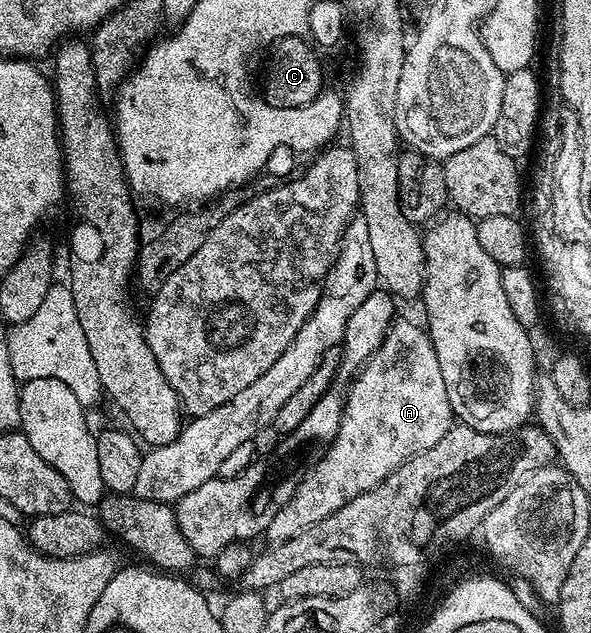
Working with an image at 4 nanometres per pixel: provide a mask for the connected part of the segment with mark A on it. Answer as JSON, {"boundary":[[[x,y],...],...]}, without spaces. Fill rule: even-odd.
{"boundary":[[[396,320],[383,335],[378,349],[363,362],[351,390],[346,390],[343,402],[343,418],[335,436],[326,446],[323,458],[311,469],[307,478],[300,480],[286,505],[269,523],[266,536],[278,543],[297,535],[300,529],[316,525],[321,519],[333,515],[345,503],[357,499],[365,491],[377,487],[399,465],[406,463],[410,457],[433,447],[433,443],[441,443],[441,439],[453,428],[453,414],[449,403],[449,391],[445,391],[445,379],[441,379],[441,363],[437,363],[437,355],[433,351],[431,338],[422,328],[419,329],[411,321]]]}

